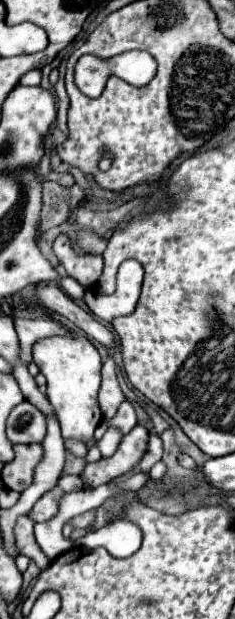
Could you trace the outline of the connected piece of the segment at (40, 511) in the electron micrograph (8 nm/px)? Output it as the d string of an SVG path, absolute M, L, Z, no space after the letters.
M53 487L53 491L45 493L29 511L29 517L35 522L45 522L57 514L59 499L63 497L63 491L59 487Z

